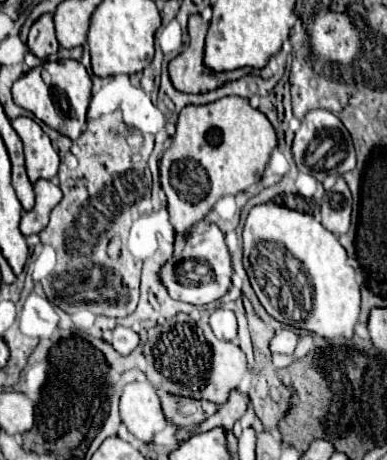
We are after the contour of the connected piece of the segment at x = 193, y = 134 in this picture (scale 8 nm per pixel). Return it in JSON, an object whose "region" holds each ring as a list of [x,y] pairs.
{"region":[[[225,96],[209,104],[185,106],[179,112],[177,132],[173,136],[173,142],[165,150],[159,164],[161,186],[167,194],[167,204],[169,204],[171,222],[175,226],[175,234],[187,234],[187,230],[191,230],[199,220],[203,220],[203,216],[215,206],[215,202],[221,196],[237,194],[253,186],[259,174],[265,170],[269,154],[275,146],[277,146],[277,136],[269,118],[261,110],[253,108],[241,96]]]}

